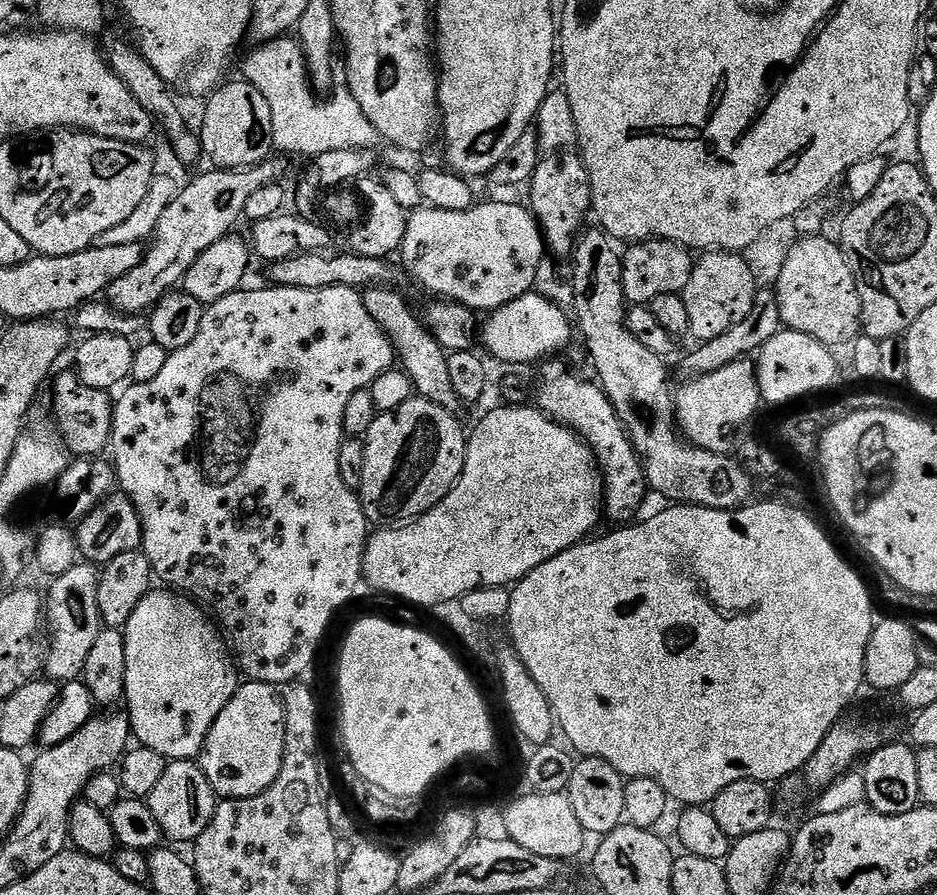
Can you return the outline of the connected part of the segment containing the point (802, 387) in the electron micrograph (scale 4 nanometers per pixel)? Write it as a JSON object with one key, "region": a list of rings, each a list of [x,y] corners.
{"region":[[[781,329],[770,338],[756,355],[756,381],[760,397],[768,405],[786,404],[831,386],[838,374],[838,364],[829,345],[818,342],[808,334],[792,329]]]}

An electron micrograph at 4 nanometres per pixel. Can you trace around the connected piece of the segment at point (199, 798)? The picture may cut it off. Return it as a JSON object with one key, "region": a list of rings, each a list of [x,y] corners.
{"region":[[[173,760],[166,766],[166,774],[162,774],[158,786],[154,786],[154,790],[146,797],[146,803],[150,814],[154,814],[154,822],[158,822],[161,837],[173,845],[182,846],[180,844],[191,845],[202,834],[202,830],[210,826],[210,818],[214,818],[218,797],[196,760]]]}

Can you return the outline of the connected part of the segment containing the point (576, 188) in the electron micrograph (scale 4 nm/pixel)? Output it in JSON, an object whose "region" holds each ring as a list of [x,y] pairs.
{"region":[[[574,152],[543,157],[529,180],[528,190],[528,206],[540,224],[547,251],[551,255],[553,252],[556,256],[571,257],[576,251],[576,241],[585,227],[584,215],[589,215],[592,205],[592,187],[589,185],[589,174],[583,159]]]}

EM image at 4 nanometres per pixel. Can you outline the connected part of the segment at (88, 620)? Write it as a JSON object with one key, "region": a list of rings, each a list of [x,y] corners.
{"region":[[[77,562],[67,572],[53,579],[52,589],[46,592],[46,628],[50,633],[48,659],[44,661],[47,679],[53,682],[79,680],[83,677],[86,657],[102,631],[98,610],[97,565]]]}

